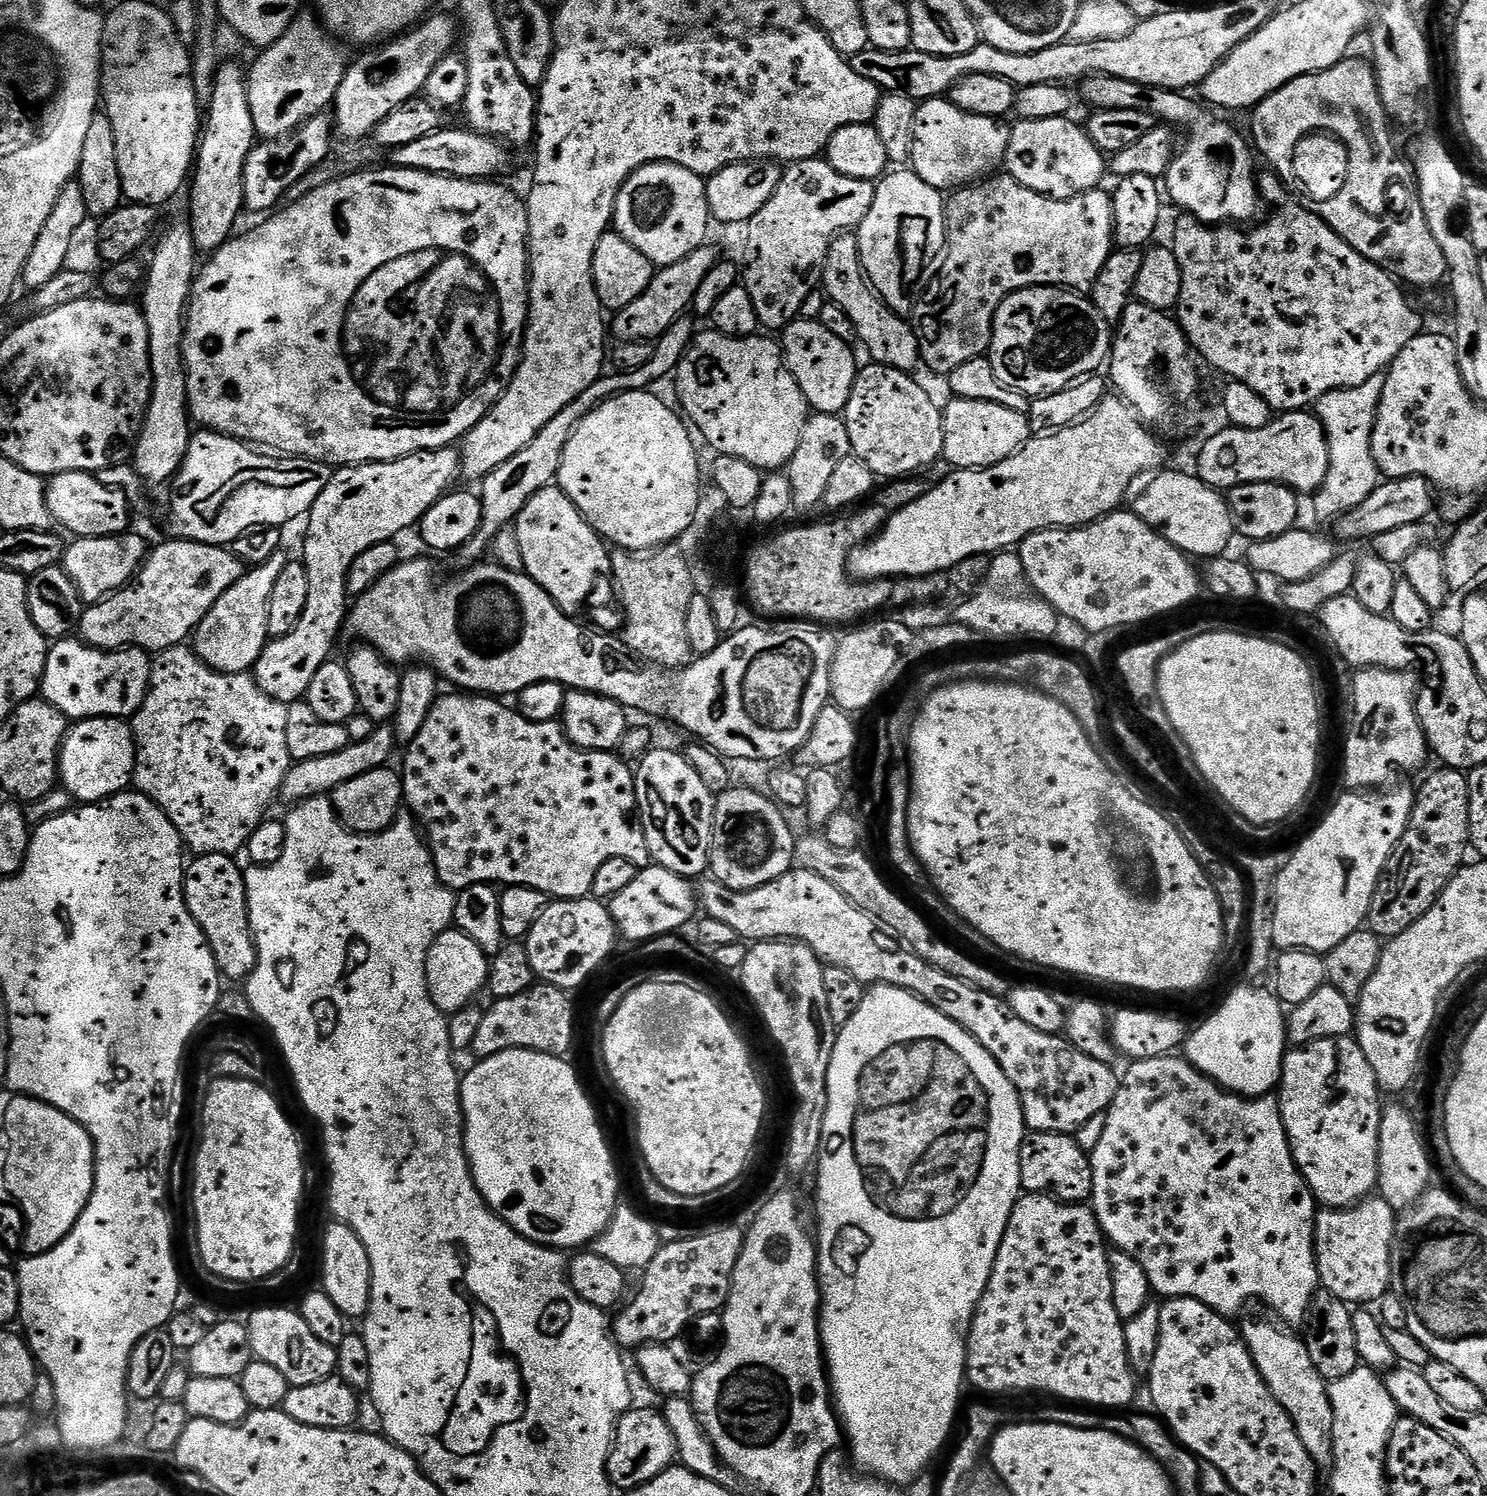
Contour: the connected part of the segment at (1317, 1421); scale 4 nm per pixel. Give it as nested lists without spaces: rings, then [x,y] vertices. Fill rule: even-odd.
[[[1263,1307],[1253,1308],[1256,1309],[1244,1321],[1239,1321],[1238,1331],[1244,1337],[1244,1344],[1252,1355],[1254,1366],[1274,1398],[1294,1422],[1294,1430],[1298,1438],[1302,1438],[1302,1446],[1306,1446],[1306,1454],[1310,1454],[1317,1469],[1331,1469],[1334,1410],[1330,1406],[1328,1384],[1314,1367],[1310,1350],[1306,1350],[1303,1339],[1297,1333],[1296,1336],[1292,1333],[1295,1331],[1273,1319]]]

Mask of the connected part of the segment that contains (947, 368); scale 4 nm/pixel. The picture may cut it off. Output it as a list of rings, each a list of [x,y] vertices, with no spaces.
[[[993,174],[977,183],[966,184],[962,188],[957,188],[947,197],[944,206],[944,227],[946,229],[946,247],[939,261],[940,273],[936,276],[936,281],[932,285],[925,287],[920,293],[914,309],[914,327],[918,346],[920,347],[920,358],[923,367],[934,370],[938,374],[947,376],[949,372],[958,370],[958,366],[970,362],[970,358],[978,358],[987,353],[989,346],[992,345],[992,327],[998,306],[1012,292],[1017,292],[1023,288],[1039,288],[1041,286],[1059,286],[1065,290],[1075,290],[1081,294],[1091,293],[1094,282],[1098,274],[1102,274],[1102,266],[1106,266],[1106,258],[1111,256],[1114,251],[1114,237],[1112,227],[1114,226],[1114,206],[1112,205],[1111,195],[1104,190],[1093,190],[1083,192],[1074,198],[1065,200],[1055,200],[1049,196],[1038,194],[1022,182],[1018,182],[1013,176],[1007,174]]]

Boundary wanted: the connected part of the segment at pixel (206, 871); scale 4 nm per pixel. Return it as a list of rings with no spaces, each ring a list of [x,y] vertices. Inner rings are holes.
[[[210,854],[209,856],[196,856],[195,859],[185,867],[184,869],[184,901],[186,906],[190,910],[190,914],[194,918],[194,922],[198,922],[198,926],[202,930],[202,934],[206,934],[208,939],[208,945],[210,950],[214,954],[216,959],[216,965],[220,967],[220,975],[225,981],[228,980],[240,980],[239,982],[247,981],[248,975],[254,970],[256,965],[256,940],[252,937],[252,927],[250,926],[250,918],[248,917],[248,891],[244,885],[244,873],[241,865],[236,865],[237,862],[231,856],[223,856],[222,854]]]

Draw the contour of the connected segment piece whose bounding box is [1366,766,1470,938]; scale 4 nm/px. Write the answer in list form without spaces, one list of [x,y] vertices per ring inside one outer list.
[[[1440,766],[1437,769],[1437,772],[1430,773],[1425,778],[1424,785],[1418,788],[1416,801],[1412,807],[1412,817],[1408,820],[1402,838],[1393,846],[1378,886],[1374,890],[1366,928],[1378,937],[1391,938],[1402,934],[1402,930],[1414,926],[1414,922],[1418,922],[1418,918],[1422,918],[1422,914],[1426,914],[1426,910],[1434,906],[1442,890],[1446,890],[1446,886],[1465,863],[1464,851],[1467,853],[1470,848],[1468,843],[1468,814],[1470,812],[1468,778],[1458,768]]]

